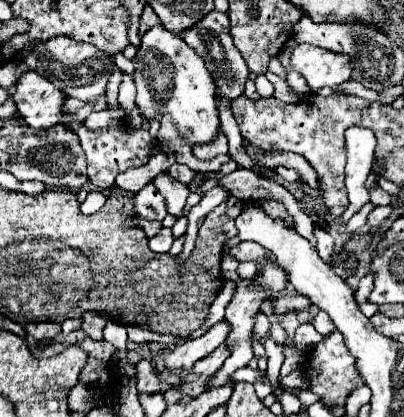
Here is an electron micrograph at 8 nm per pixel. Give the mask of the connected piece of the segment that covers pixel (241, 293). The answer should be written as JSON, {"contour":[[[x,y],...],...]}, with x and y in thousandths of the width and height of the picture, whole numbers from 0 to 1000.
{"contour":[[[666,624],[656,628],[651,652],[641,652],[626,671],[597,671],[597,676],[587,681],[587,700],[582,700],[577,719],[562,729],[562,743],[557,743],[557,772],[567,772],[567,782],[572,782],[572,796],[567,796],[557,825],[567,830],[572,854],[552,868],[547,887],[537,887],[537,892],[517,906],[512,935],[547,930],[547,926],[567,921],[567,916],[572,916],[572,897],[587,892],[592,882],[606,882],[606,878],[621,868],[621,859],[626,859],[626,839],[621,839],[621,791],[626,791],[626,777],[631,777],[631,753],[641,748],[646,724],[651,724],[661,710],[676,710],[681,700],[696,700],[696,695],[705,691],[705,681],[710,681],[710,657],[705,657],[705,647],[691,643],[686,633],[666,628]]]}

